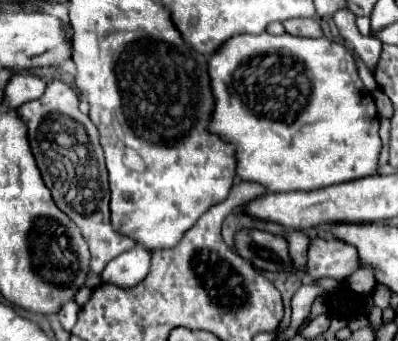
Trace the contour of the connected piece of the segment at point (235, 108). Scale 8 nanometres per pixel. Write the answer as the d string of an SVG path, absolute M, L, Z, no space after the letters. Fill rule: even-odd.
M236 35L236 39L228 39L226 47L220 47L216 55L208 59L210 75L212 75L212 91L216 95L216 111L212 115L212 133L224 135L228 141L236 143L236 155L238 155L238 167L236 175L240 179L252 179L272 193L288 193L288 191L314 191L320 187L330 187L336 183L346 183L362 177L370 177L378 173L378 155L382 149L380 135L378 135L378 107L370 95L370 91L364 87L362 79L358 77L358 67L354 53L340 43L328 41L326 37L320 39L308 39L308 37L294 37L294 35Z

